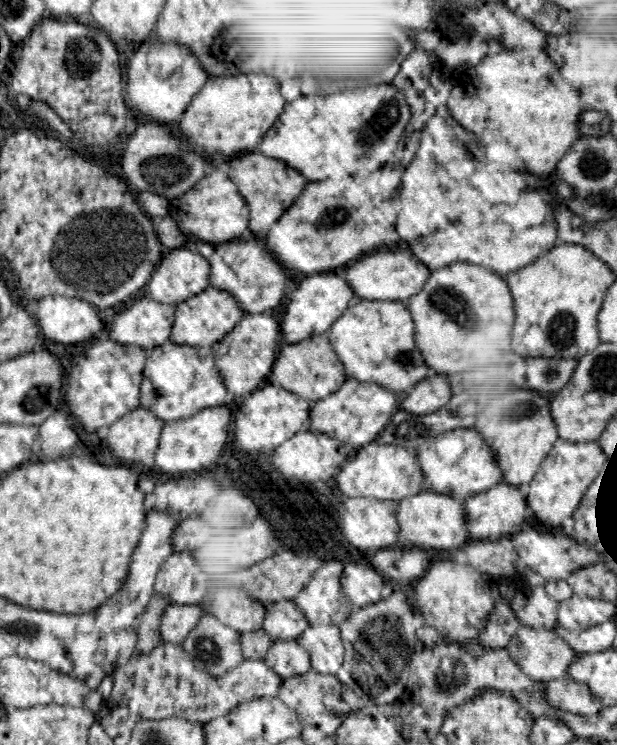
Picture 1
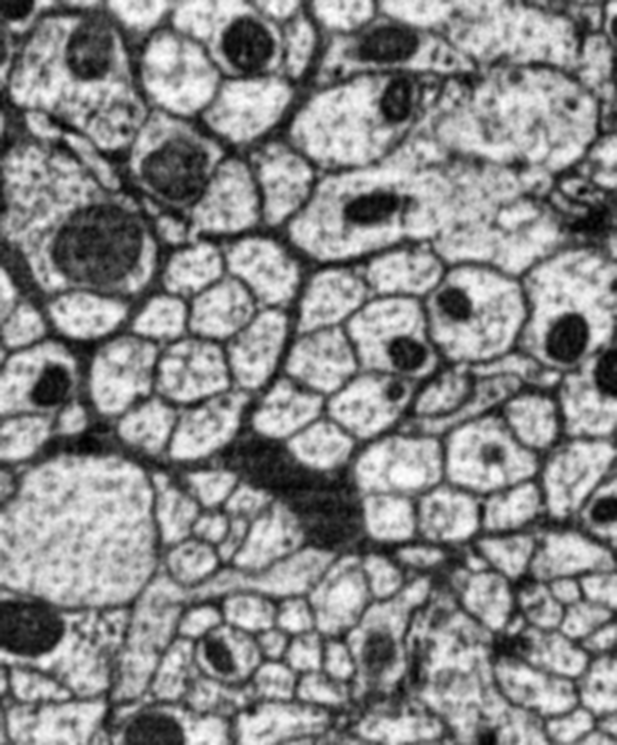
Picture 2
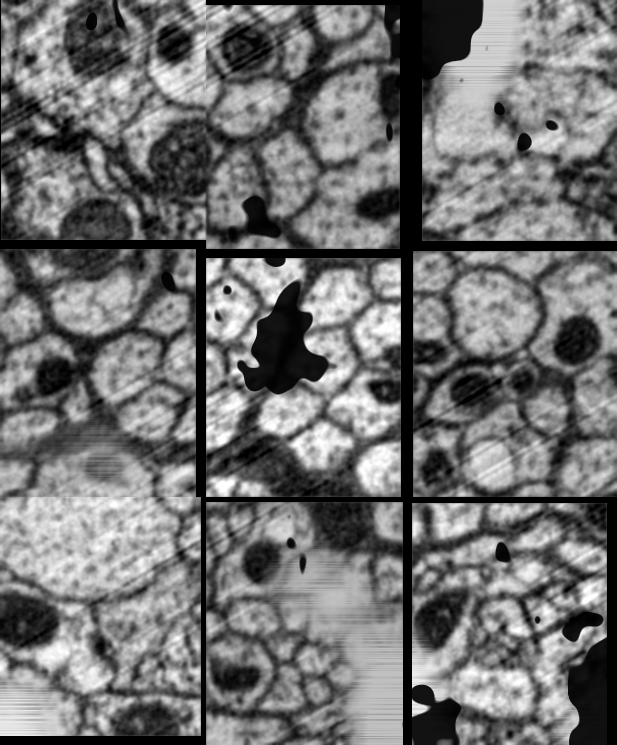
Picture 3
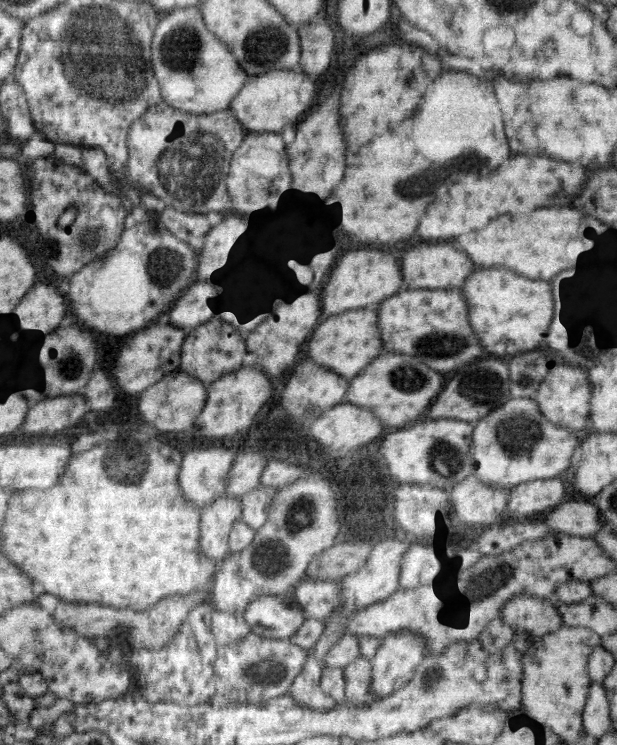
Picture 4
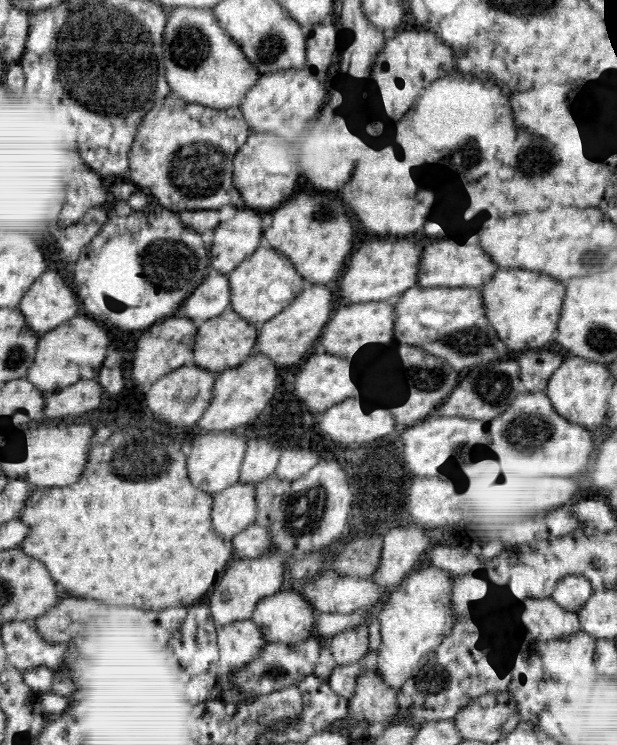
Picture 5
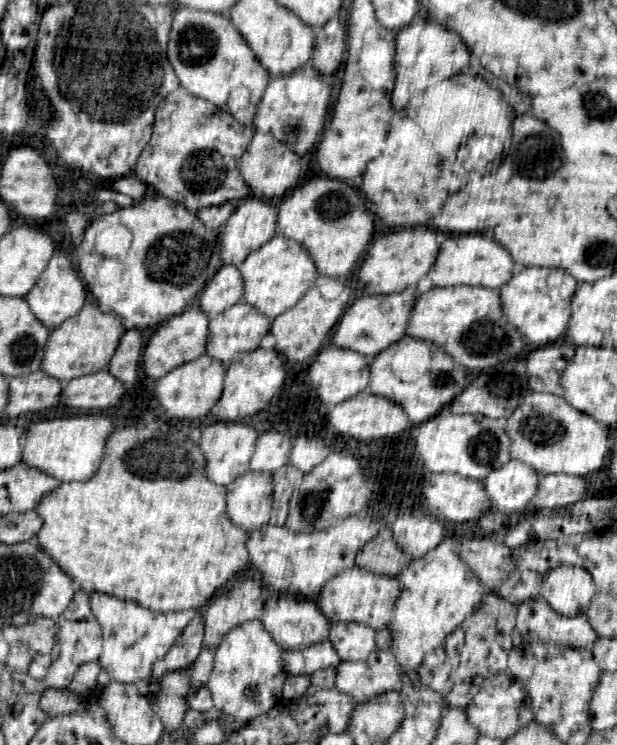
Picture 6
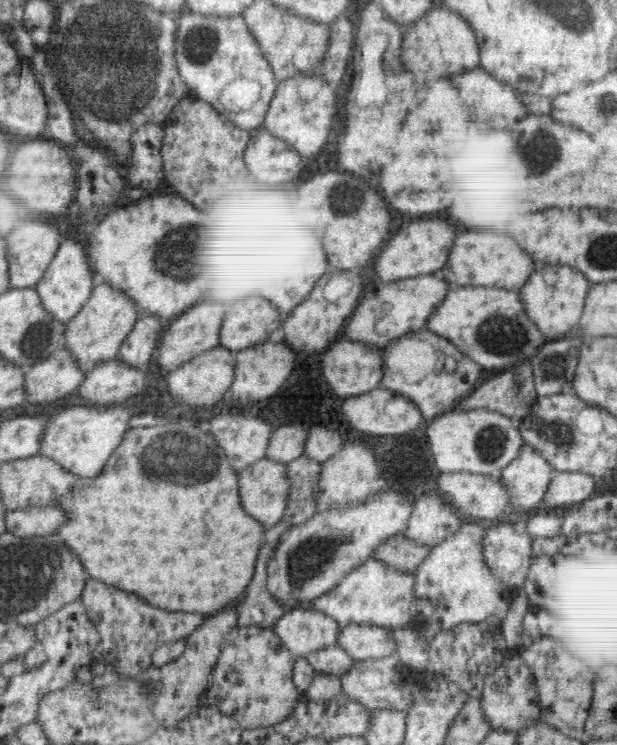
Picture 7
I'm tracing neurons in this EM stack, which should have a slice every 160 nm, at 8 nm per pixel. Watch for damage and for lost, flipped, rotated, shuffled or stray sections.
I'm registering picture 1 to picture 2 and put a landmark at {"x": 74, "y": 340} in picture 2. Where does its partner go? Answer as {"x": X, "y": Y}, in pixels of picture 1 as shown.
{"x": 74, "y": 340}

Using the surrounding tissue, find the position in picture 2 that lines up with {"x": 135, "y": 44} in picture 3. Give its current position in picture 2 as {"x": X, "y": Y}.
{"x": 135, "y": 53}

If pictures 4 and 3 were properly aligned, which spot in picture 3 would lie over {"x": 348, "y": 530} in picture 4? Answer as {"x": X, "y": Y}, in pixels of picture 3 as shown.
{"x": 339, "y": 534}

